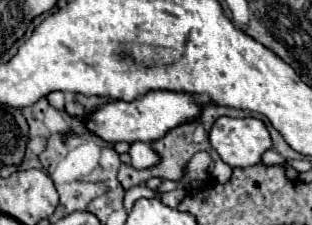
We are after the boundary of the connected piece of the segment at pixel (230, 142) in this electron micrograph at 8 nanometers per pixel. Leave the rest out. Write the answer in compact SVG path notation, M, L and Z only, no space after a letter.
M219 117L209 133L211 147L231 167L251 167L261 161L261 155L271 149L271 137L263 121L245 117Z

